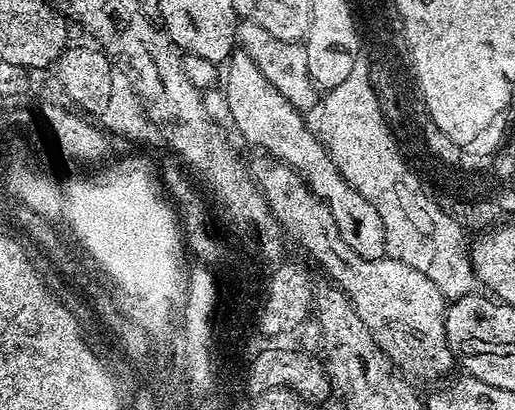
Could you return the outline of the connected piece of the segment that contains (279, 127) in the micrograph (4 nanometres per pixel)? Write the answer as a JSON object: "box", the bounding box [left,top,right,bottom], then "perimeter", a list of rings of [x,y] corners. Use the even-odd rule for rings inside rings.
{"box":[223,49,385,259],"perimeter":[[[240,49],[234,50],[227,60],[227,68],[223,75],[223,91],[225,87],[225,103],[229,106],[229,115],[237,126],[237,131],[258,152],[268,153],[275,159],[287,163],[305,179],[306,185],[313,191],[314,197],[321,200],[335,217],[339,233],[359,257],[368,259],[384,259],[385,230],[383,217],[379,217],[379,209],[367,201],[339,173],[335,161],[329,156],[328,149],[320,138],[309,127],[305,127],[302,112],[292,107],[269,81],[259,73],[259,67]]]}

